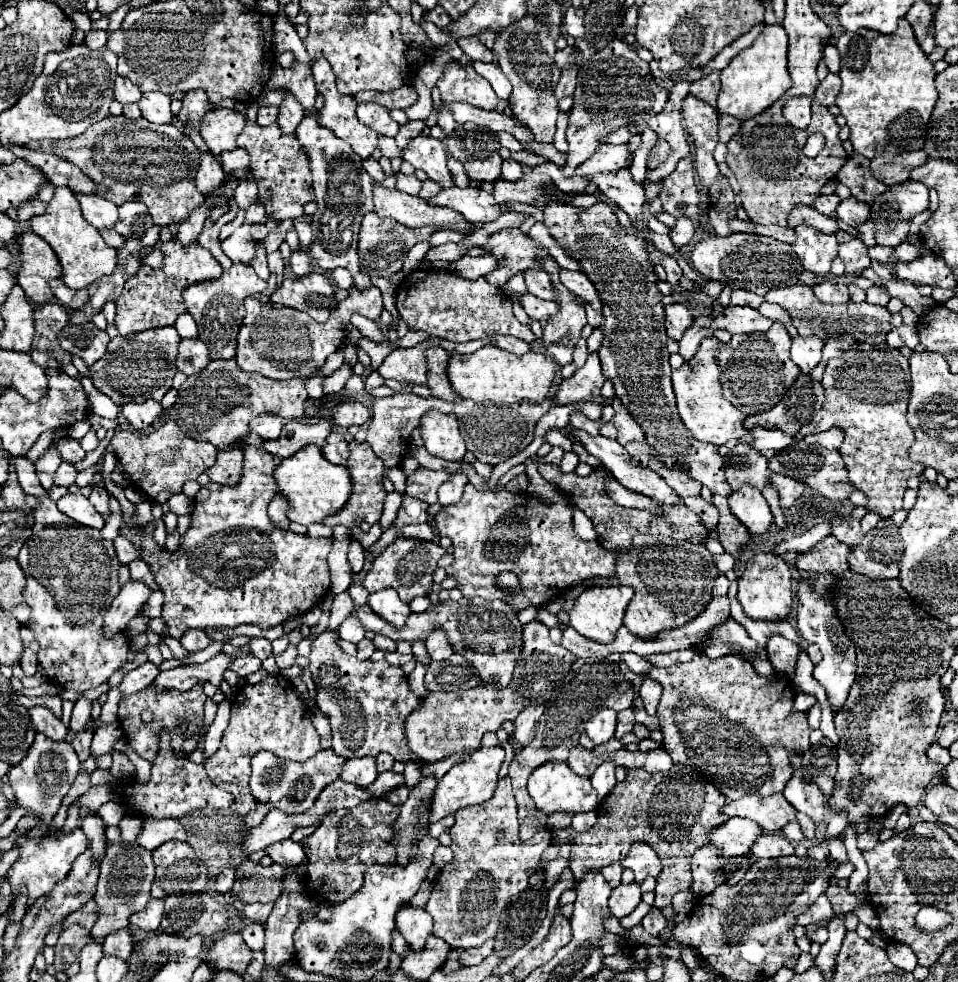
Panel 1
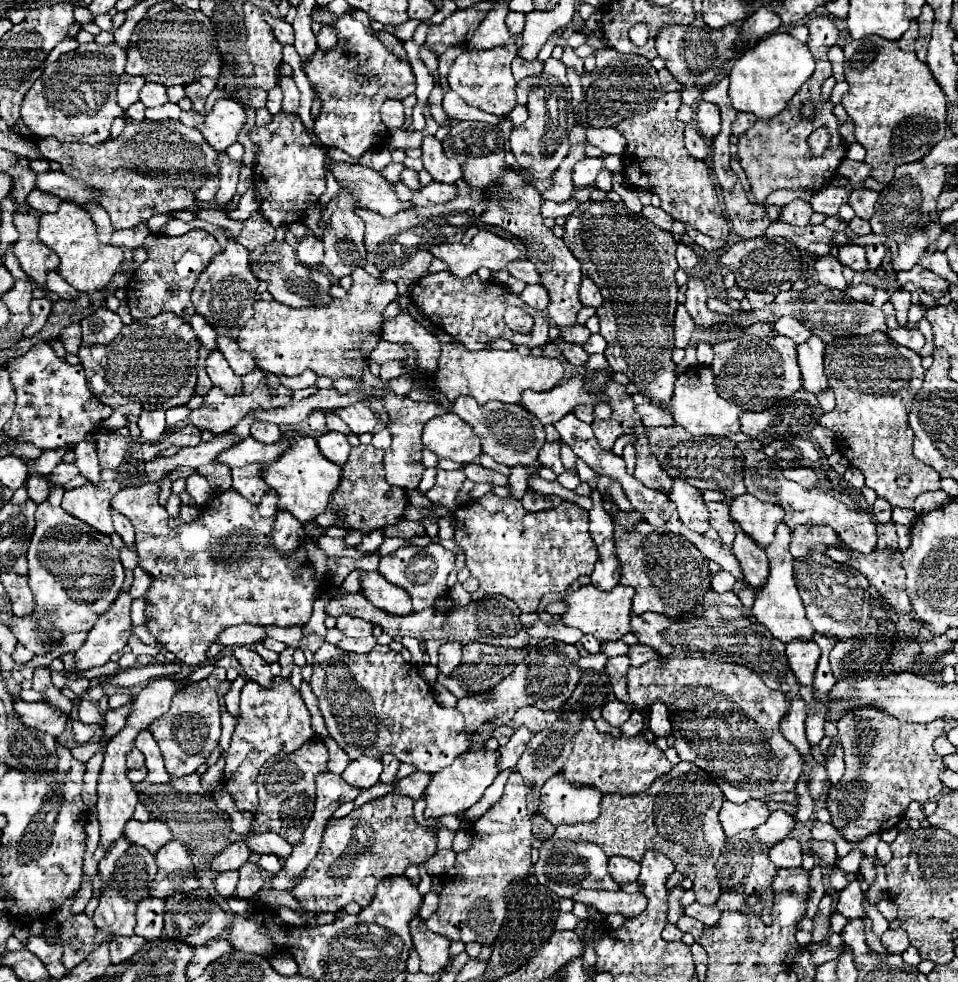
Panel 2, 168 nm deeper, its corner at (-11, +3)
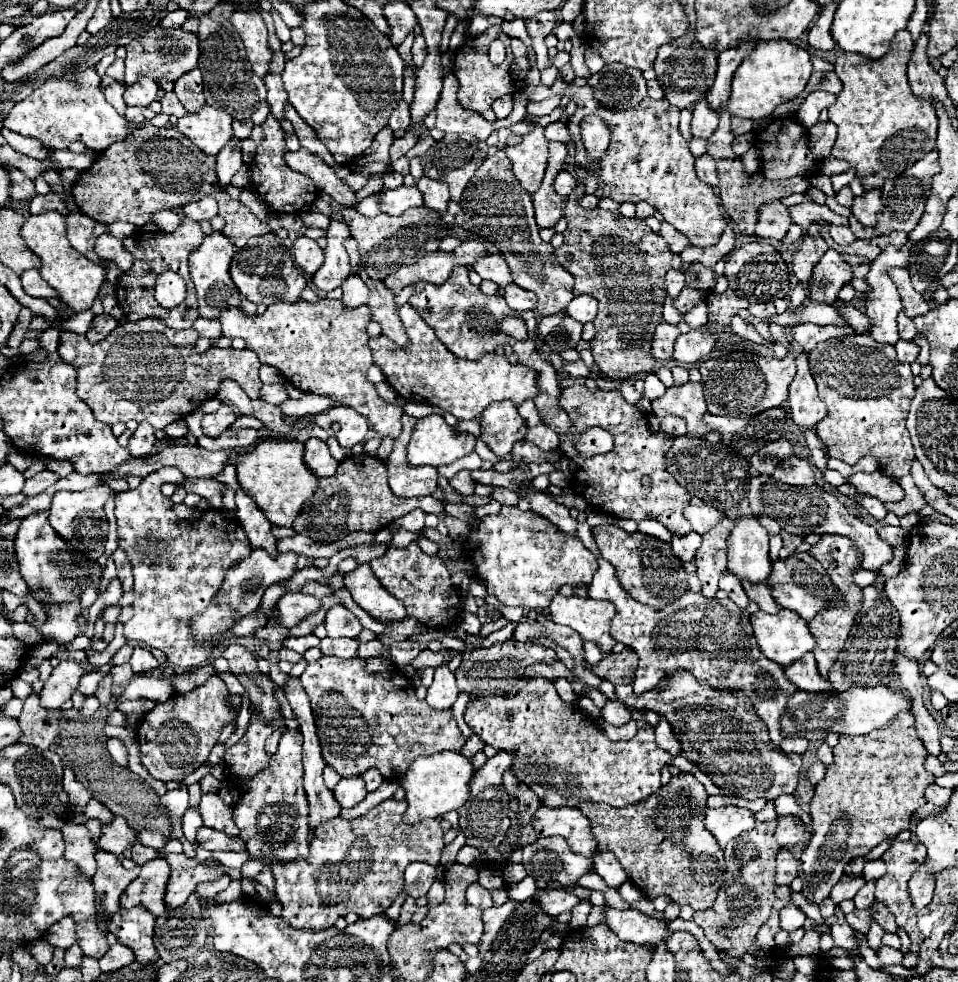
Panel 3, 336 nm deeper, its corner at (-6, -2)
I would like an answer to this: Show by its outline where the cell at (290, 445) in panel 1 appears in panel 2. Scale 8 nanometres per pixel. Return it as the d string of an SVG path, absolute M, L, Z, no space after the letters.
M247 437L241 443L237 443L235 447L221 451L217 457L217 463L225 463L227 467L243 467L249 463L271 463L275 459L279 459L279 455L283 455L283 451L287 451L287 447L291 447L291 439L283 437L279 443L259 443L255 437Z

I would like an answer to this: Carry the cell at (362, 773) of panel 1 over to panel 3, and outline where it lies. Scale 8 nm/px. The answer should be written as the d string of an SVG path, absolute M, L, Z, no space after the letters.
M360 776L342 778L334 788L334 796L342 808L354 808L358 802L364 800L366 794L368 792L366 792L364 780Z

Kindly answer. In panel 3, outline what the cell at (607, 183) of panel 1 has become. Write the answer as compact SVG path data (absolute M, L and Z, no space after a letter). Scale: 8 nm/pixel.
M662 222L660 236L664 236L664 238L668 240L668 246L672 248L672 254L682 254L682 250L684 250L686 246L690 246L690 242L688 242L680 232L676 232L670 224L666 224L666 222Z

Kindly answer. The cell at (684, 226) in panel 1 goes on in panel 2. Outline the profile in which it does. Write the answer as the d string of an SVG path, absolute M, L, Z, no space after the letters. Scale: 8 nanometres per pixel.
M685 243L677 245L677 263L679 263L681 269L689 271L689 269L693 269L697 265L697 261L699 261L697 253L693 251L691 245L685 245Z

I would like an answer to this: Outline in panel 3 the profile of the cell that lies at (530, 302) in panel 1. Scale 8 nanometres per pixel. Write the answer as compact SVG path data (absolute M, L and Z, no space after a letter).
M508 284L506 286L506 304L516 310L516 312L522 312L522 310L536 310L536 296L534 292L528 292L524 288L518 288L516 284Z

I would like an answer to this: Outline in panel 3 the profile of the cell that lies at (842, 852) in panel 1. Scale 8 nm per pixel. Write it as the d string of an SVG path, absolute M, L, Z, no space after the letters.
M872 904L872 918L886 930L886 932L898 932L898 926L894 922L894 916L884 904Z

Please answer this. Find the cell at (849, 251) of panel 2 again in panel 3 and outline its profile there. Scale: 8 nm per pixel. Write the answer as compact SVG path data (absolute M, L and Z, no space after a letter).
M828 250L814 266L812 278L806 284L810 300L822 300L824 304L834 304L838 292L844 284L852 280L852 266L842 260L836 250Z

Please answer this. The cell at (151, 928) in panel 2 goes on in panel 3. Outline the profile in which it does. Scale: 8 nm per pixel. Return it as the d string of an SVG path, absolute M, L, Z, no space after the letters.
M144 908L122 910L118 916L110 916L110 932L118 938L120 944L128 946L136 954L136 960L142 966L160 962L152 942L154 922L154 916Z

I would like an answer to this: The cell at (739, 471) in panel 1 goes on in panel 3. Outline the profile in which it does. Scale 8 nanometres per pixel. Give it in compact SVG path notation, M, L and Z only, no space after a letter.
M762 474L758 478L752 478L748 498L750 498L750 508L754 510L754 514L766 514L766 516L778 520L778 524L790 534L798 534L798 536L840 534L840 536L848 536L864 552L864 560L862 560L864 570L878 570L882 564L892 562L894 550L888 542L884 542L878 536L876 528L868 526L862 520L858 520L856 516L848 514L848 510L844 508L844 504L836 496L824 492L818 486L810 486L810 488L786 486L786 484L776 482L774 478Z

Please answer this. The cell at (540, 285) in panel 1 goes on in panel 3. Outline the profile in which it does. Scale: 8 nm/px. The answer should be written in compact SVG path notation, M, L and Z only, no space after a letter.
M490 254L490 256L484 256L482 260L474 262L474 268L478 272L478 276L486 278L486 280L492 280L500 286L506 286L512 282L512 276L510 276L510 270L504 262L504 258L500 254Z

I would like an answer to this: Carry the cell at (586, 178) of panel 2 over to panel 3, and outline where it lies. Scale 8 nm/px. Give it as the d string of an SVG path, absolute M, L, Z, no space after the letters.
M566 170L558 172L558 176L554 180L554 192L558 192L558 196L566 198L568 194L572 194L574 188L576 188L576 178L570 172L566 172Z

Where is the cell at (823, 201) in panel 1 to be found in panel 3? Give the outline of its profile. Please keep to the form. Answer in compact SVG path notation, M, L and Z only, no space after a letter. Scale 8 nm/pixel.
M802 202L802 204L790 206L788 212L790 212L790 220L792 220L794 224L802 226L804 232L806 232L812 224L840 224L840 226L848 226L848 218L834 214L826 204Z

